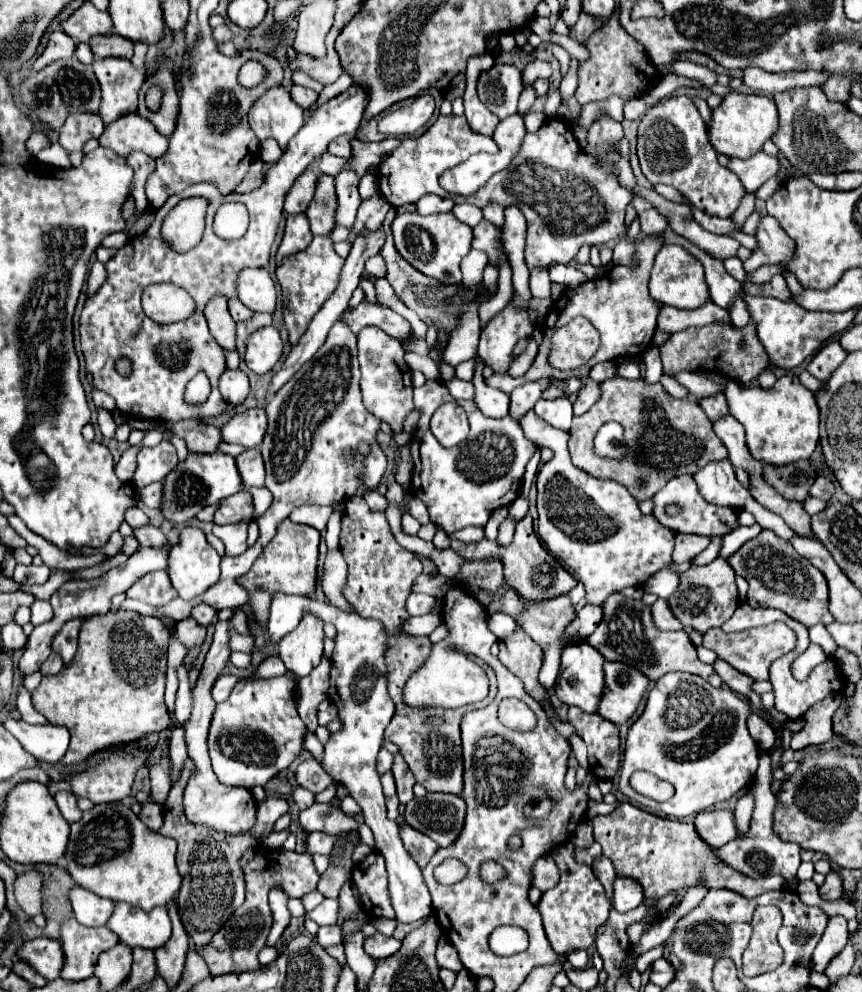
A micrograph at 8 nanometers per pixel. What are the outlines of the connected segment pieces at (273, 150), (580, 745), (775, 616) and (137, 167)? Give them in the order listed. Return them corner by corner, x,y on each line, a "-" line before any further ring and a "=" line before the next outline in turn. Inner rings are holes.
264,139
259,146
259,158
264,163
276,163
282,155
282,149
278,147
276,139
=
578,737
578,739
568,739
568,741
570,741
570,745
572,745
572,751
574,751
574,755
576,755
580,767
588,769
588,761
586,761
586,743
584,743
580,737
=
746,601
740,603
740,607
734,611
734,615
722,625
724,631
742,631
748,629
752,625
768,625
774,621
782,621
782,623
790,623
788,615
784,615
782,611
776,609
752,609
=
132,151
128,157
128,165
134,167
134,185
132,185
132,197
136,199
136,211
144,211
144,207
148,207
148,199
144,193
146,187
146,179
154,173
156,163
152,157
148,157
142,151

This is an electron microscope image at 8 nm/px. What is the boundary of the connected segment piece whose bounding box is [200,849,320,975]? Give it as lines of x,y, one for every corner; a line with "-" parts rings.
256,849
256,857
246,863
246,901
234,911
234,917
220,929
212,941
212,945
204,947
200,953
206,959
212,975
226,975
226,973
240,973
240,971
256,971
260,969
258,951
264,947
268,931
272,927
272,915
268,907
268,893
276,883
290,883
290,897
302,897
308,891
316,889
320,875
312,865
310,855
288,853
284,851
284,863
276,861
276,851

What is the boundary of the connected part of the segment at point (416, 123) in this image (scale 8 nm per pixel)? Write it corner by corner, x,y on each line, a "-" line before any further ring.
422,95
422,99
416,99
414,103
390,111
388,115
382,115
378,121
378,127
386,135
412,135
420,127
428,123
428,119
434,113
434,99
430,95

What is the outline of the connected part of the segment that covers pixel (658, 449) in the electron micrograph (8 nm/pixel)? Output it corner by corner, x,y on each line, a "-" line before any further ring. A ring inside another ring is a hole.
614,377
610,381
604,381
600,389
600,401
594,403
588,413
574,417
568,451
576,467
598,479
618,481
630,491
636,501
652,499
672,477
696,473
712,461
728,459
728,451
724,443
716,437
712,421
704,415
696,401
674,401
674,397
668,395
664,387
660,387
660,383
648,385
642,379
628,381
622,377
-
608,421
618,421
626,431
626,443
630,447
630,453
624,463
612,463
596,459
596,455
592,455
594,435
-
636,479
648,479
648,483
644,483
644,487
636,487

